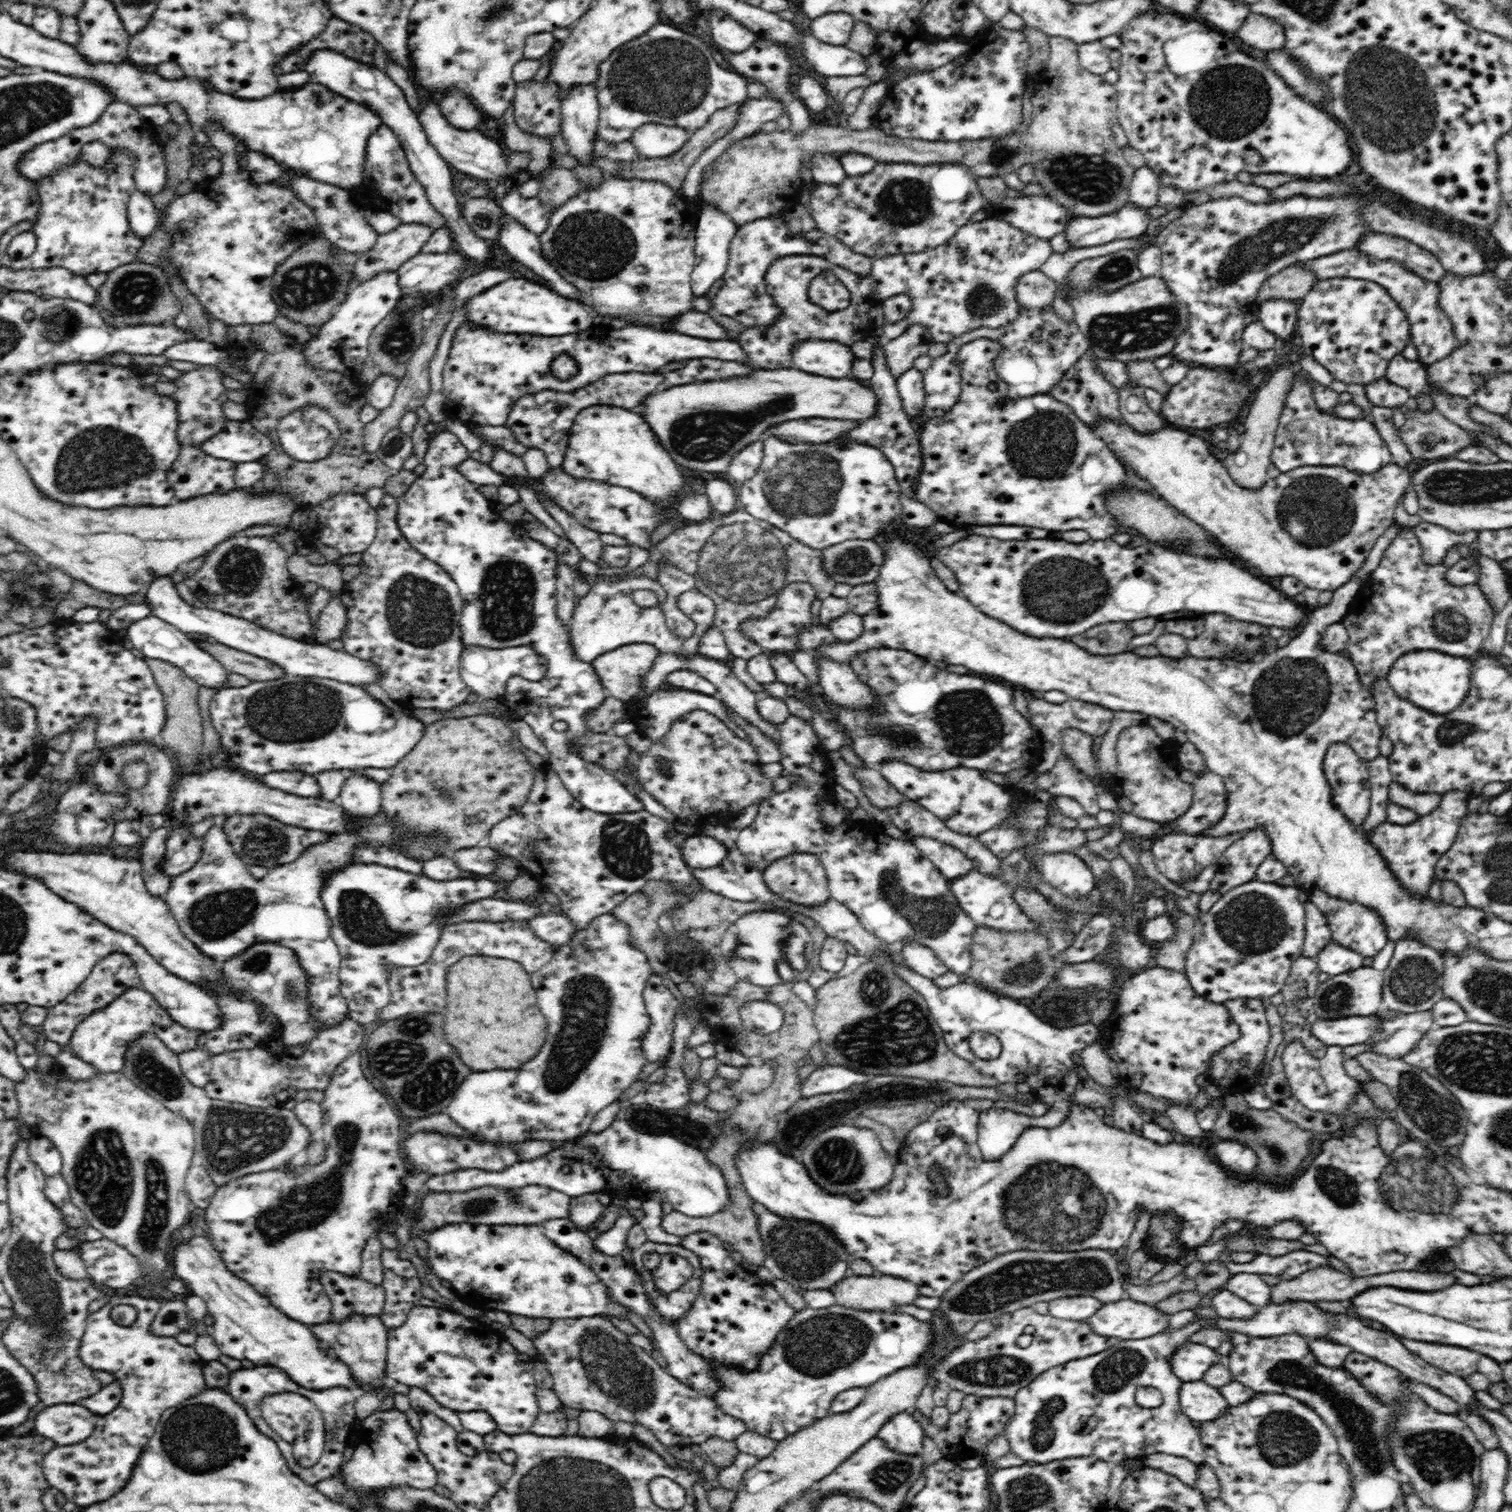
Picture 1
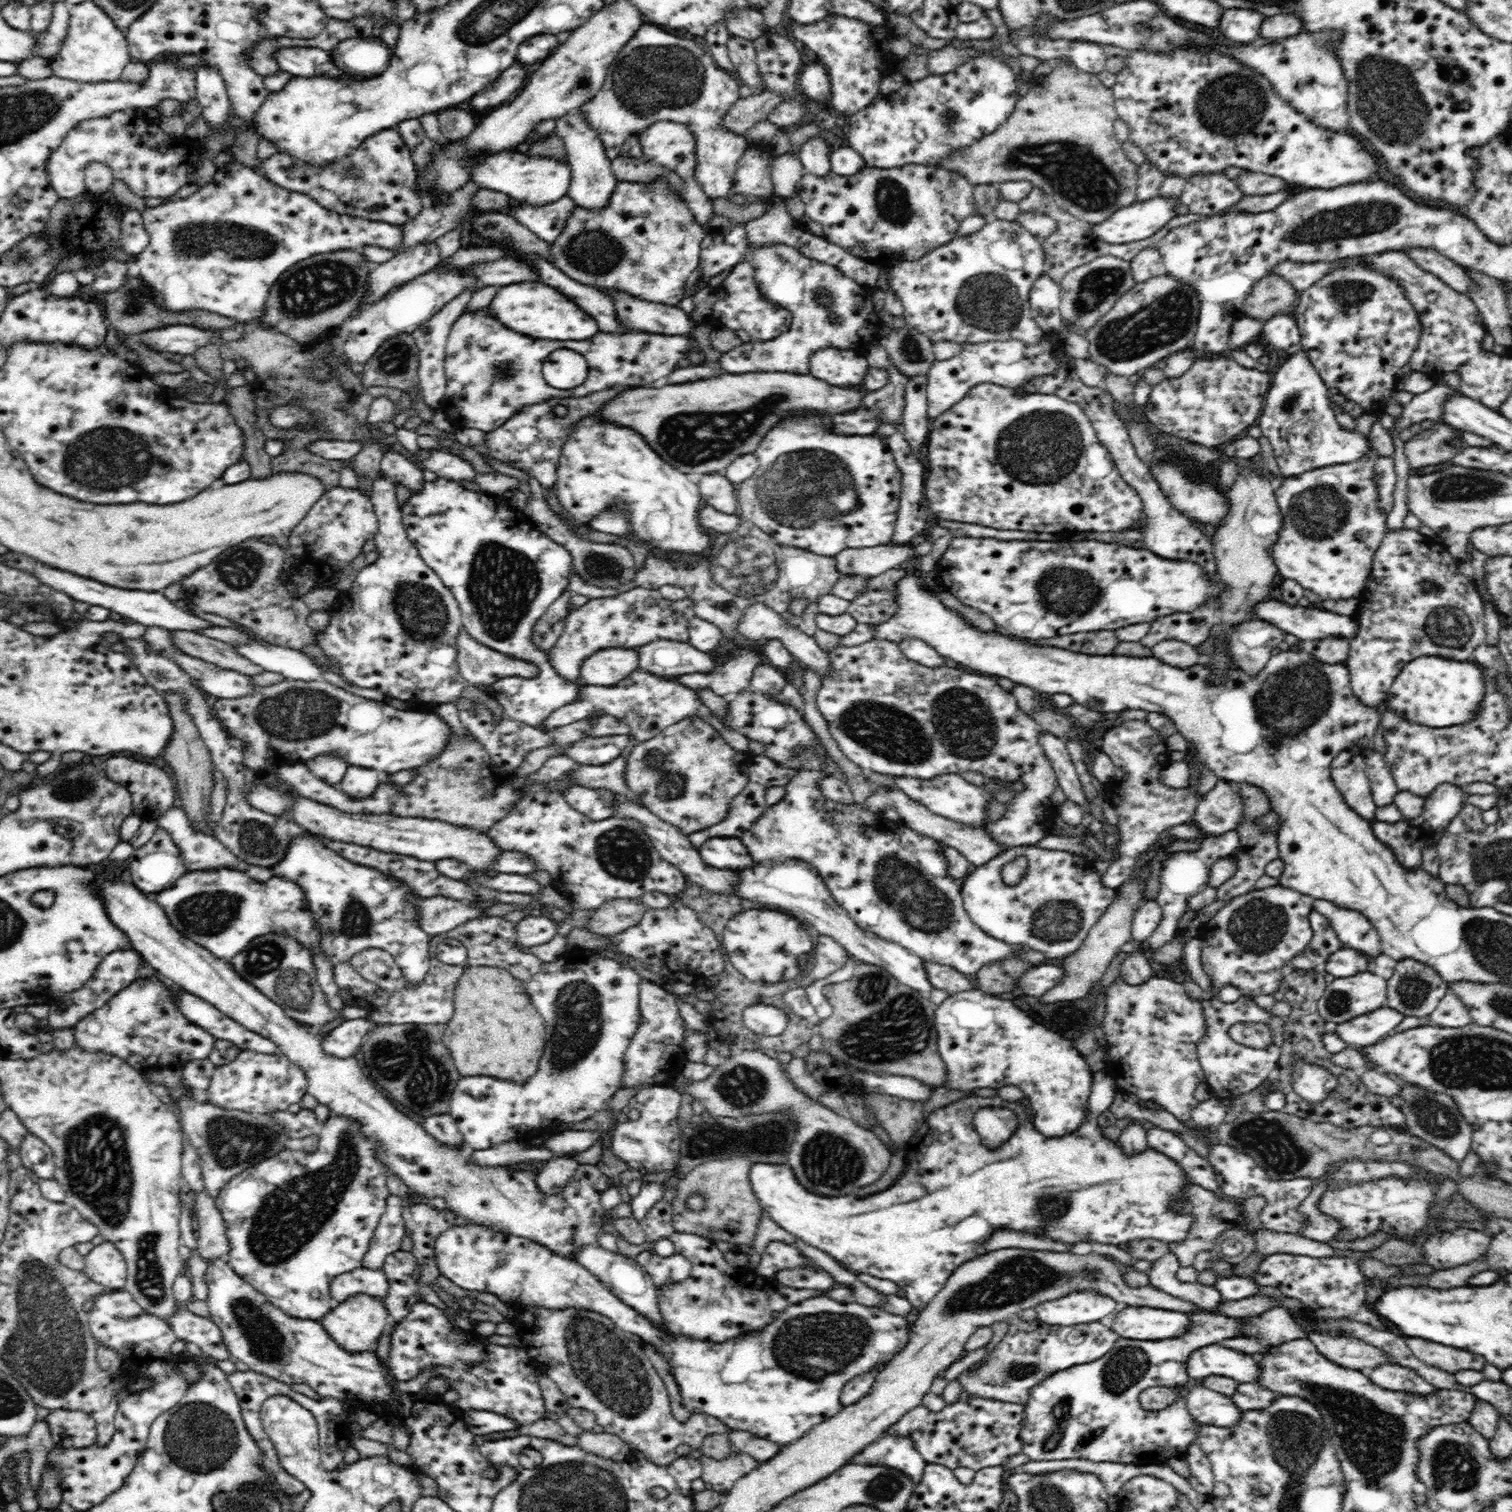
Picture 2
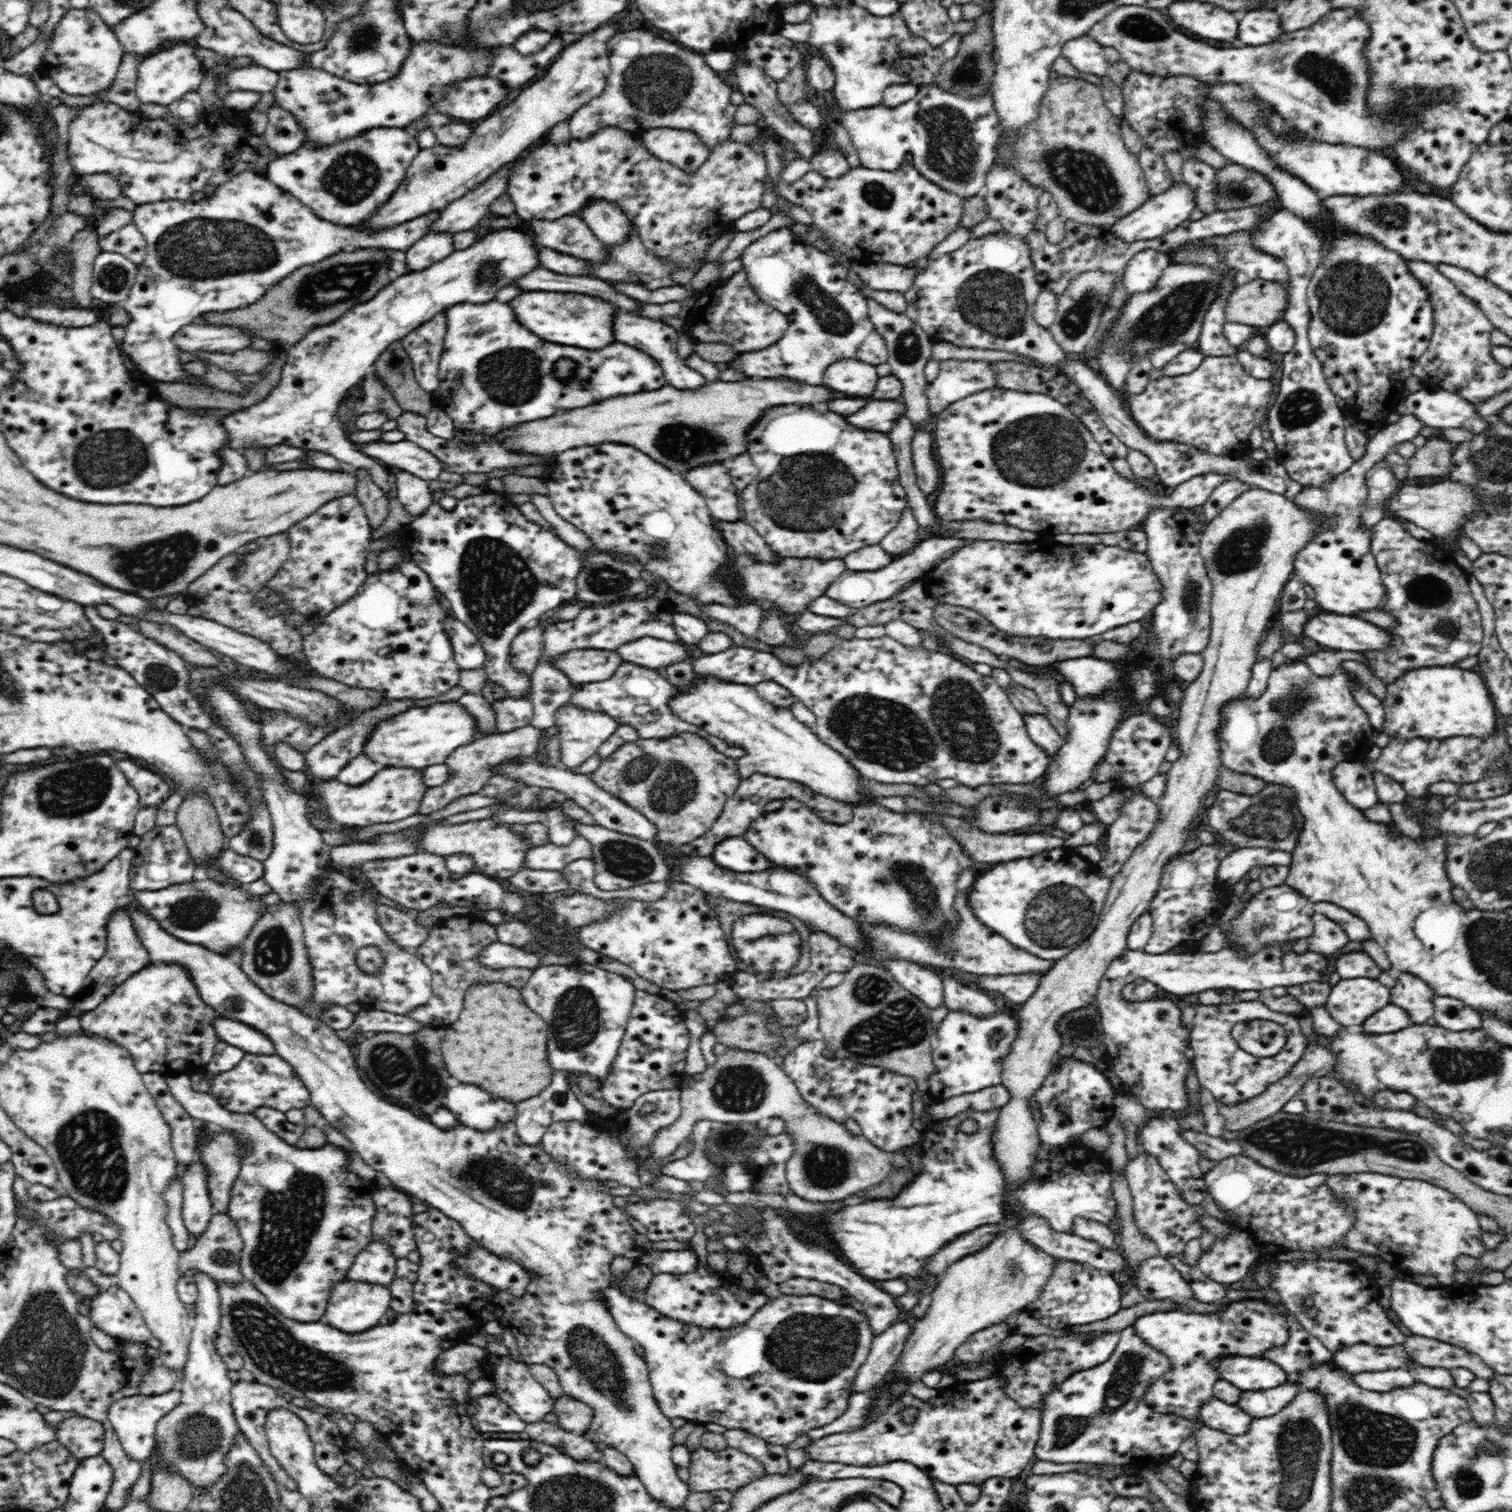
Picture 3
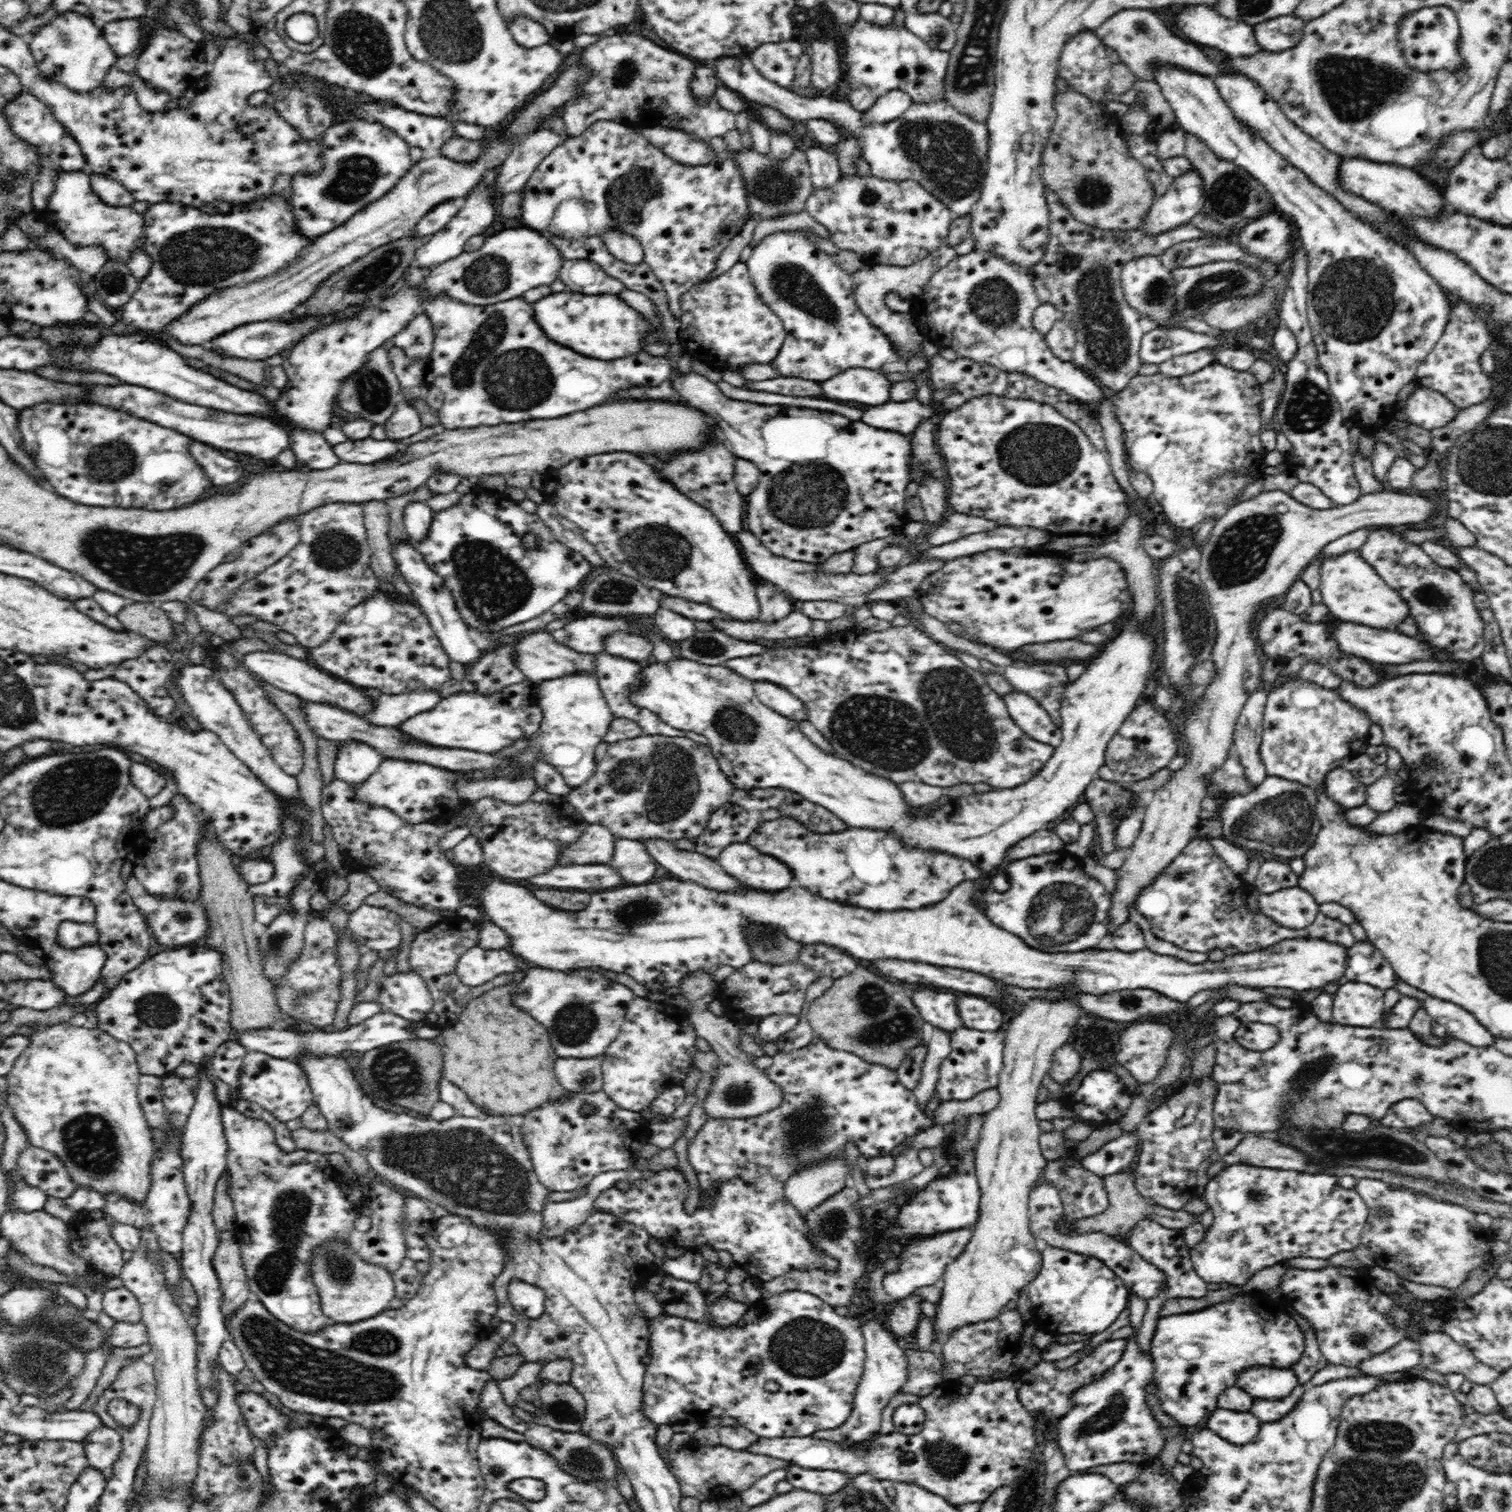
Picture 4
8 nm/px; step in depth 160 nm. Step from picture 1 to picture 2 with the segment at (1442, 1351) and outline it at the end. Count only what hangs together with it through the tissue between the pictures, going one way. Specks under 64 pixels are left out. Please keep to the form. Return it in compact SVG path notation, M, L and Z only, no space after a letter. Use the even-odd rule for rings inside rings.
M1406 1338L1405 1341L1418 1360L1446 1372L1454 1373L1458 1370L1477 1370L1480 1372L1486 1364L1484 1356L1476 1356L1476 1354L1464 1352L1464 1350L1440 1346L1434 1342L1424 1342L1422 1338Z

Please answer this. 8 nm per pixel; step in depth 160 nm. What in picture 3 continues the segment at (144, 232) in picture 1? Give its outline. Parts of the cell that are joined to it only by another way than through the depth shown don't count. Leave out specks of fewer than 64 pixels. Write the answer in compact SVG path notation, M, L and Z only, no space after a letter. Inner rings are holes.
M132 222L104 237L99 245L103 251L123 254L136 266L141 265L147 255L145 236Z

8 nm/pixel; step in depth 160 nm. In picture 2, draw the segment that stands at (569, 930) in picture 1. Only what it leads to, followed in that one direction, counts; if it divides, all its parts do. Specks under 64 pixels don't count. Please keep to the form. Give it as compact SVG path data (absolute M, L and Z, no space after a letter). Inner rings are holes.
M528 915L515 924L516 944L522 947L546 944L557 936L558 925L548 916Z

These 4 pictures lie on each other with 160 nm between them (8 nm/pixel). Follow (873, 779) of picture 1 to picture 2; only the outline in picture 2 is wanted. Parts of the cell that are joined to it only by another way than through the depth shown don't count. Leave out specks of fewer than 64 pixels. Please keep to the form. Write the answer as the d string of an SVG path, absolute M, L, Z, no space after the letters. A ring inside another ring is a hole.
M878 788L878 792L870 795L865 804L871 810L880 812L883 811L886 805L892 805L899 812L900 819L912 830L922 833L928 838L935 838L946 847L952 847L960 851L970 861L973 868L990 862L993 858L1012 847L1008 846L1008 848L1005 848L1003 844L1000 844L993 836L990 836L984 826L970 826L969 824L934 814L918 801L913 801L904 791L898 788L896 790L890 789L889 791Z

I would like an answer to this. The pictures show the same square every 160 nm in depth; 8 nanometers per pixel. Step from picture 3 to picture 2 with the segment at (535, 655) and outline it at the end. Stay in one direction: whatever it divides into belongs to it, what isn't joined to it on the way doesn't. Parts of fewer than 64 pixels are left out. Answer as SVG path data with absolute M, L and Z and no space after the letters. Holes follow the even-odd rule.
M570 590L561 594L532 626L532 634L530 634L530 645L534 645L538 651L548 651L556 640L560 638L560 634L564 632L564 622L570 611L570 601L574 596Z

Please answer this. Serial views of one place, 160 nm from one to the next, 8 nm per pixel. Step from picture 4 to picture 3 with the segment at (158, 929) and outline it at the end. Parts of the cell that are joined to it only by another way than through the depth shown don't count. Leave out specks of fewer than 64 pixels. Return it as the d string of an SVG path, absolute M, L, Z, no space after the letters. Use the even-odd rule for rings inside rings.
M210 879L175 884L162 890L134 890L132 894L140 910L158 922L161 930L178 940L217 953L238 947L266 910L282 902L274 893L264 898L255 898L244 891L242 886L222 885Z

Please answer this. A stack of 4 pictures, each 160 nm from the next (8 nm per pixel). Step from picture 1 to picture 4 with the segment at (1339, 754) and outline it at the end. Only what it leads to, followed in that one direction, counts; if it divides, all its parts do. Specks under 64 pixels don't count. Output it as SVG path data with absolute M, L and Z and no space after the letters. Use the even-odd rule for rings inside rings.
M1336 767L1326 774L1320 791L1341 807L1348 809L1364 805L1366 788L1367 785L1358 782L1350 771Z

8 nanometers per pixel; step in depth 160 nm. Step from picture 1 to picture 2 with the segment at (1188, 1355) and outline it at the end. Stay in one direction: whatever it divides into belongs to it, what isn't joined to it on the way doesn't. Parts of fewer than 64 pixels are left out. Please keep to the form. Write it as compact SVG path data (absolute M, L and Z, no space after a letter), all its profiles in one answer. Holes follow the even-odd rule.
M1217 1343L1189 1354L1185 1366L1190 1379L1226 1376L1239 1384L1256 1384L1262 1376L1261 1366L1255 1356Z

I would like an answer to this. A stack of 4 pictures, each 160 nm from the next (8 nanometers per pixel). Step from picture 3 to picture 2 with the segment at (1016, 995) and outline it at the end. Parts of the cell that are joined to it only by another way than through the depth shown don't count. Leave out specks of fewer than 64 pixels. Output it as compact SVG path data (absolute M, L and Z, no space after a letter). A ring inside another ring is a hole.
M1044 964L1022 974L1016 981L1016 988L1021 990L1021 996L1040 997L1062 978L1063 971L1058 966Z

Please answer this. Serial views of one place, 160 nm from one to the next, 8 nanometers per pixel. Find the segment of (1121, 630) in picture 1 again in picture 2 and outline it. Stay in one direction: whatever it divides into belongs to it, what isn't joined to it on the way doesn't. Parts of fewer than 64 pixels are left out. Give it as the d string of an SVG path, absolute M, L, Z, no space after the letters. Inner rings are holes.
M1100 630L1096 634L1072 634L1072 636L1058 636L1052 640L1056 648L1076 650L1080 654L1112 654L1119 640L1112 630Z

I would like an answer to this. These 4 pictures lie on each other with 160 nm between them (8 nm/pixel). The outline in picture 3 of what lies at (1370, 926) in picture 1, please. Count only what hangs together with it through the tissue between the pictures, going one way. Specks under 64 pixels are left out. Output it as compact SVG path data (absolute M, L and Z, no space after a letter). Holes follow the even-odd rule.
M1316 902L1314 907L1316 915L1322 914L1324 917L1330 918L1330 921L1336 922L1354 942L1362 942L1362 940L1371 938L1366 922L1348 910L1332 902Z

